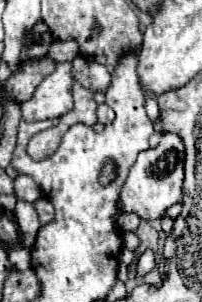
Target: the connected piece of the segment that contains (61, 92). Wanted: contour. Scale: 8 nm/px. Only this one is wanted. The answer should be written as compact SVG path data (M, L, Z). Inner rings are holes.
M61 62L57 64L55 72L49 74L35 90L31 100L21 104L21 118L25 122L59 118L73 108L71 86L73 86L73 64Z

